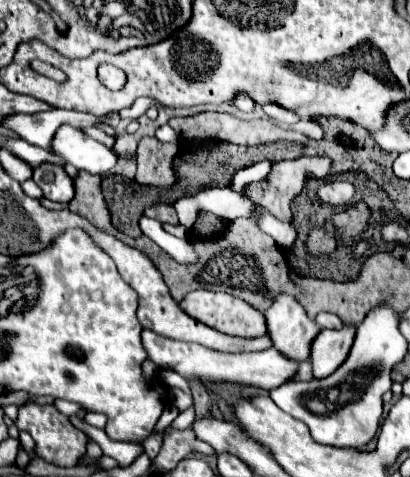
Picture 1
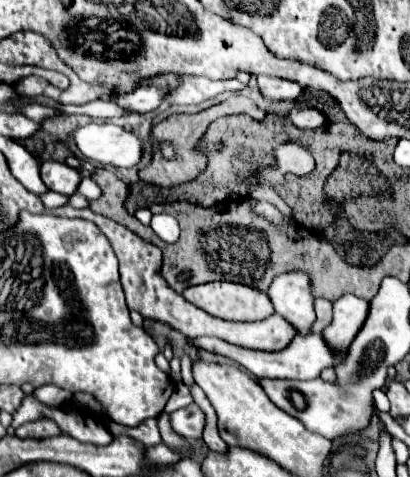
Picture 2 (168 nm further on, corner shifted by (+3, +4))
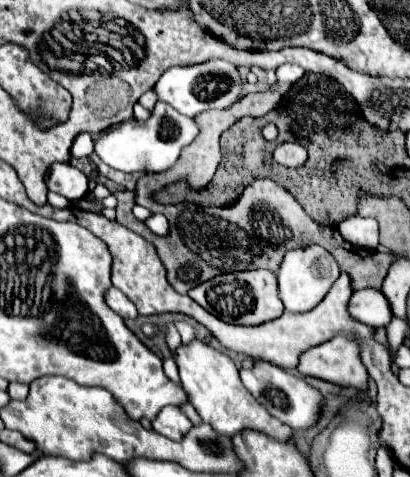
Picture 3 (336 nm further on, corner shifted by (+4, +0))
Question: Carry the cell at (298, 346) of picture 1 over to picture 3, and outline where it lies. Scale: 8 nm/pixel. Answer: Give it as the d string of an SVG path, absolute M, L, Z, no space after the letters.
M304 246L286 252L284 262L278 272L278 292L284 308L288 312L308 312L326 296L328 288L340 276L340 268L336 260L320 246Z

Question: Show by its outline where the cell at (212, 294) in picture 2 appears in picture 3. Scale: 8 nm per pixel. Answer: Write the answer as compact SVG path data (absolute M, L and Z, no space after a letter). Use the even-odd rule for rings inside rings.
M234 272L234 274L222 274L218 278L212 278L210 282L204 282L188 292L188 296L198 302L202 308L206 308L216 318L230 322L230 324L260 324L278 318L284 312L284 306L278 298L276 288L276 276L272 272ZM252 320L252 322L242 322Z

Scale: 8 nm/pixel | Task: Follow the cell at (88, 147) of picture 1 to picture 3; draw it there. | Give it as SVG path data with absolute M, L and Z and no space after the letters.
M156 104L146 122L128 120L112 126L94 136L94 154L110 168L120 172L164 172L176 164L180 152L196 136L196 122L188 116L180 116L168 104Z

